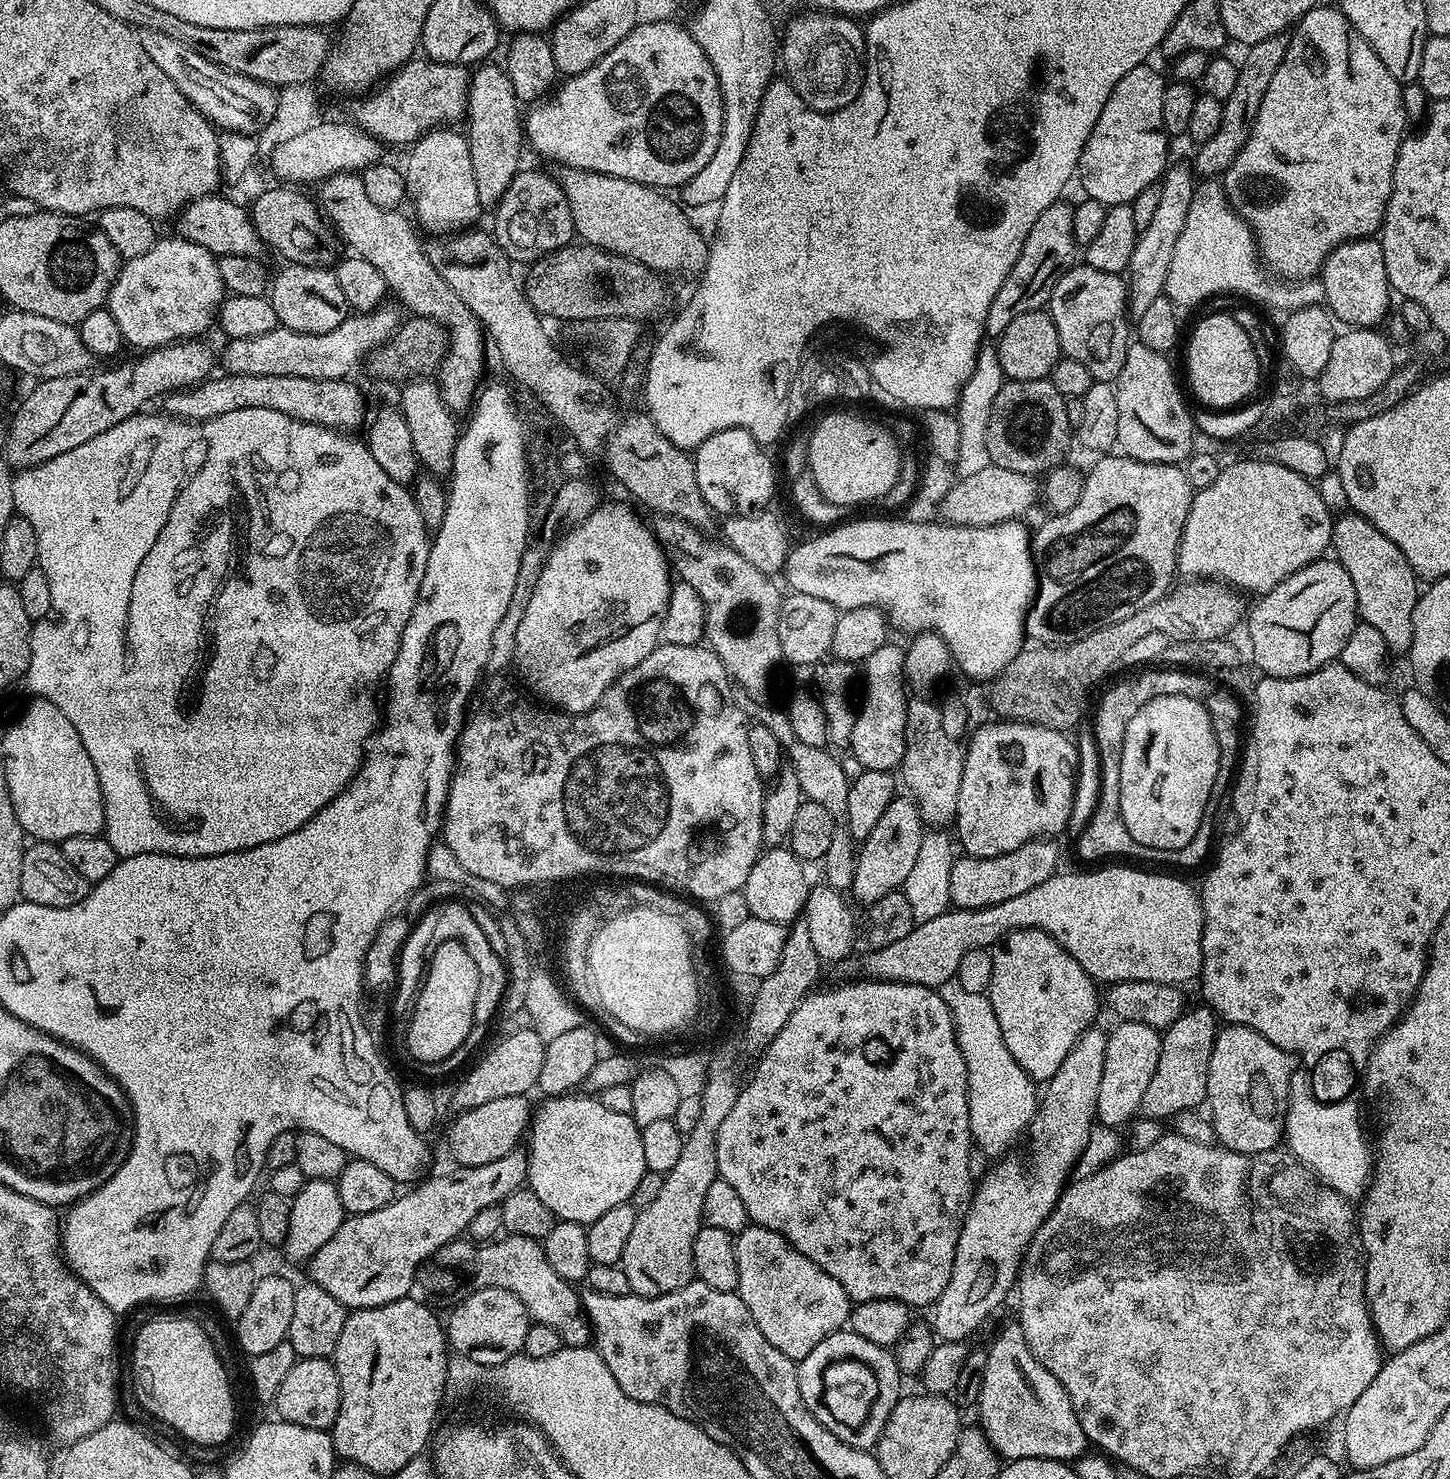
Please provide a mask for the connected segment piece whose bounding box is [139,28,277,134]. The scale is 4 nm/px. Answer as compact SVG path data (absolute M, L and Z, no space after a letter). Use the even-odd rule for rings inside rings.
M149 28L139 33L142 50L154 58L158 70L178 86L184 95L201 114L207 116L217 129L227 132L256 134L275 114L277 93L271 84L263 84L249 76L237 72L227 72L214 62L206 62L202 54L194 54L179 39L171 36L171 31Z

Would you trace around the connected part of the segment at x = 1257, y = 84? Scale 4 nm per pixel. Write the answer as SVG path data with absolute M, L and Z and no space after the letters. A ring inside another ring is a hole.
M1283 35L1262 38L1262 42L1247 45L1244 61L1238 64L1238 82L1230 93L1230 98L1223 100L1222 126L1218 126L1218 134L1210 138L1195 150L1194 168L1201 177L1216 178L1227 172L1234 158L1242 150L1242 146L1252 135L1254 118L1258 118L1258 106L1262 106L1262 98L1266 98L1266 90L1274 78L1274 70L1278 70L1281 55L1286 47Z

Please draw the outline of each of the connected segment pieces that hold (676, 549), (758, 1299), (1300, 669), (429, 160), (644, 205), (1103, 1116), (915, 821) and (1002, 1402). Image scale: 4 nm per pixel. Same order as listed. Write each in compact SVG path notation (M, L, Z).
M656 514L651 519L652 533L664 547L671 571L683 583L694 586L702 598L706 614L704 640L707 647L724 661L737 685L744 685L754 696L767 697L772 675L784 660L780 641L782 592L772 585L773 581L765 572L746 562L742 554L719 539L707 540L704 537L707 535L673 516Z
M749 1226L743 1228L735 1237L736 1257L738 1258L738 1286L736 1292L746 1302L746 1310L750 1310L750 1318L758 1322L758 1330L766 1334L766 1342L777 1350L782 1350L786 1358L797 1362L806 1358L818 1342L822 1342L830 1334L841 1331L849 1323L854 1307L846 1290L826 1270L822 1270L806 1254L794 1250L794 1246L782 1234L774 1230L766 1230Z
M1321 558L1308 564L1257 600L1260 601L1253 608L1251 605L1247 613L1246 625L1253 639L1254 664L1261 668L1264 676L1294 678L1325 668L1339 657L1342 646L1346 646L1346 638L1350 638L1358 622L1354 582L1350 582L1350 574L1335 558Z
M441 126L425 132L423 136L417 139L416 143L407 149L408 161L402 164L404 181L408 187L407 199L412 200L412 208L416 211L415 219L422 225L427 226L430 232L439 232L442 234L450 231L464 230L479 218L482 213L482 207L478 200L477 183L474 180L473 163L470 160L470 146L468 137L463 131L452 132L451 127Z
M564 168L561 173L558 179L570 202L572 227L583 243L615 252L617 256L629 256L661 274L681 272L695 277L703 273L709 241L692 225L689 213L668 197L671 195L647 184L581 168Z
M1120 1022L1116 1029L1108 1032L1106 1046L1106 1062L1102 1066L1102 1086L1098 1086L1098 1106L1096 1119L1103 1127L1119 1129L1133 1115L1140 1111L1142 1094L1146 1094L1146 1086L1150 1086L1150 1078L1154 1074L1154 1066L1158 1066L1161 1033L1155 1028L1138 1022Z
M897 795L890 806L882 810L882 818L874 822L874 830L870 830L868 837L859 845L851 899L860 906L867 906L878 902L878 898L886 898L886 894L901 891L914 862L918 862L918 849L922 846L925 831L926 825L916 803L907 795Z
M1019 1322L1008 1324L987 1345L985 1372L978 1401L979 1427L992 1443L997 1456L1011 1462L1022 1458L1042 1458L1075 1462L1089 1451L1090 1445L1074 1414L1070 1394L1034 1358Z

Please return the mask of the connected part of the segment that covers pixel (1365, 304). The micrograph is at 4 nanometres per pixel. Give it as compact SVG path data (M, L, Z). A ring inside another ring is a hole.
M1379 239L1347 240L1338 245L1324 260L1323 303L1341 325L1353 328L1376 328L1385 323L1389 315L1390 285L1386 274L1386 258Z

